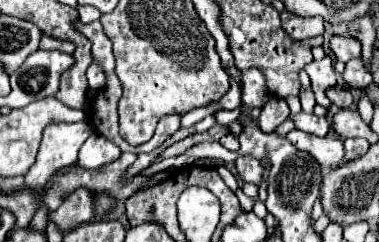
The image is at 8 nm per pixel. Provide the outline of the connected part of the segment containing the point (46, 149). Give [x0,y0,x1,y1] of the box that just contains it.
[26,119,93,190]

